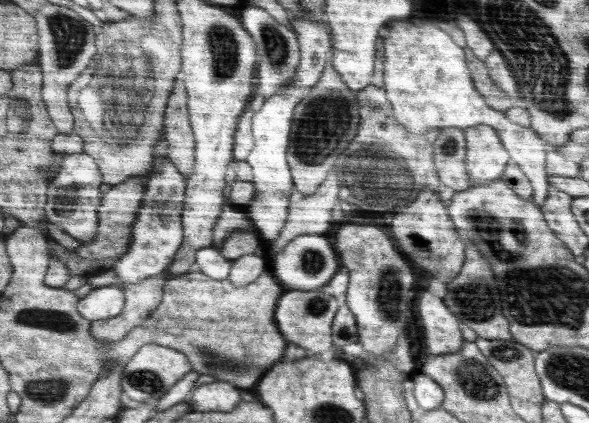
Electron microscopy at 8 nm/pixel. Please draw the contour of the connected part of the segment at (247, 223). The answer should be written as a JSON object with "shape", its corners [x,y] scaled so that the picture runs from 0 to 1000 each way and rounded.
{"shape":[[[390,482],[390,487],[384,487],[382,496],[384,501],[375,501],[375,515],[368,520],[368,530],[362,539],[362,558],[367,570],[360,582],[374,586],[380,567],[401,546],[424,546],[440,563],[436,539],[431,539],[435,532],[428,527],[428,520],[421,520],[421,504],[407,501],[414,492]]]}

